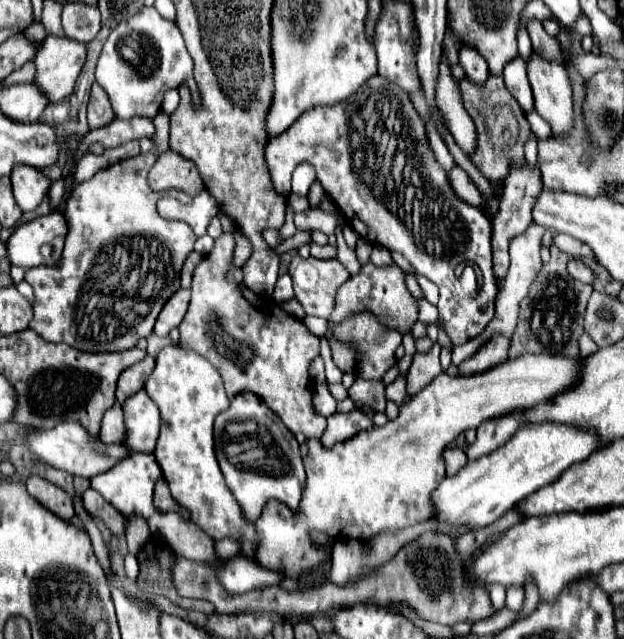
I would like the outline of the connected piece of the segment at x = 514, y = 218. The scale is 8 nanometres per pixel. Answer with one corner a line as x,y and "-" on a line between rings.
527,165
521,167
521,169
511,169
509,177
505,179
505,189
503,189
503,195
499,199
499,211
497,215
493,217
493,259
495,259
495,275
497,279
503,279
507,269
509,269
509,241
515,237
515,235
521,235
529,223
533,221
531,217
531,211
533,211
533,205
537,201
537,195
541,193
541,175
539,171
531,171

